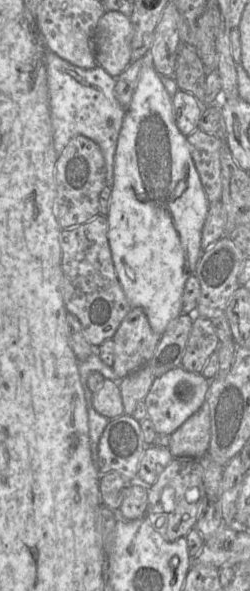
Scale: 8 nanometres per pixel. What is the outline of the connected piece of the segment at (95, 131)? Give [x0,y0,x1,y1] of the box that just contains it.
[44,50,126,185]

